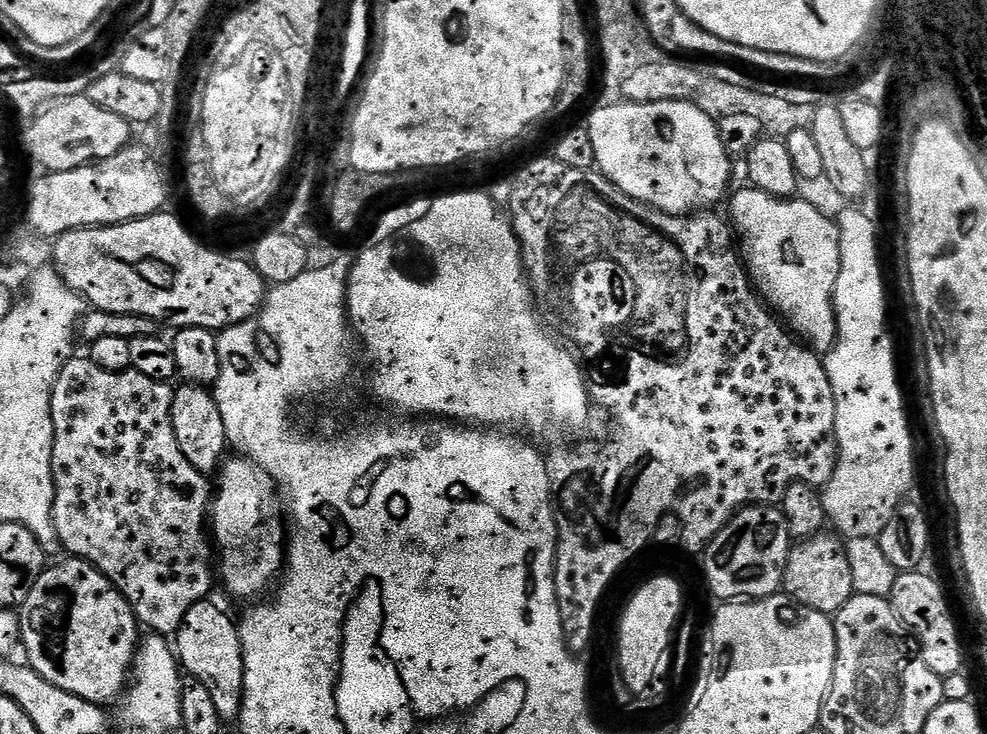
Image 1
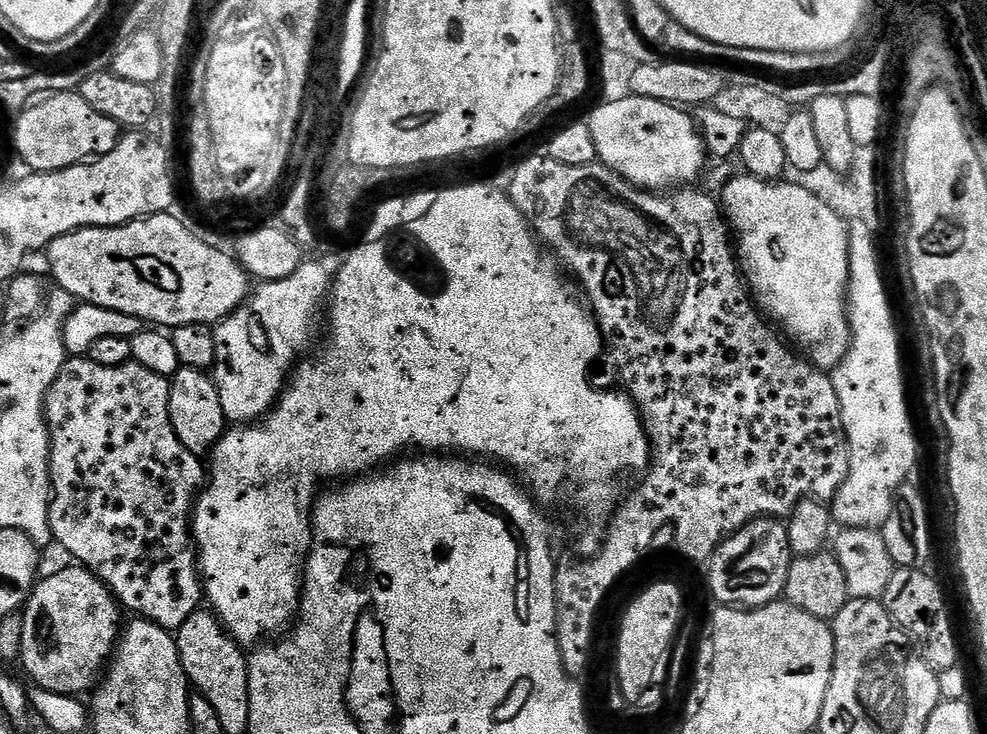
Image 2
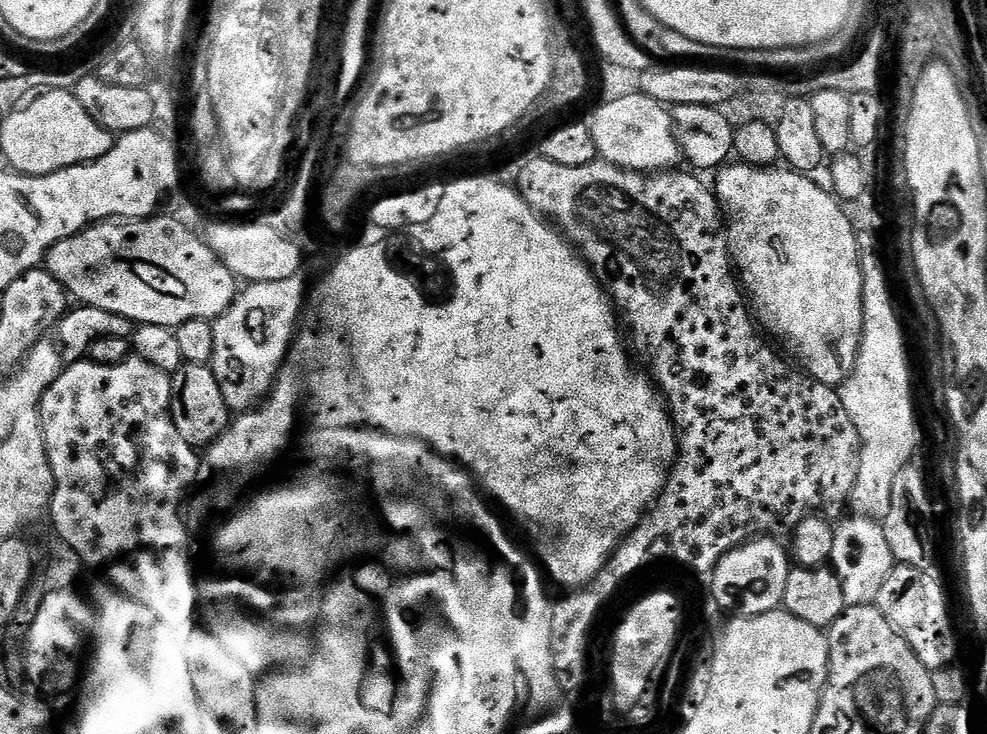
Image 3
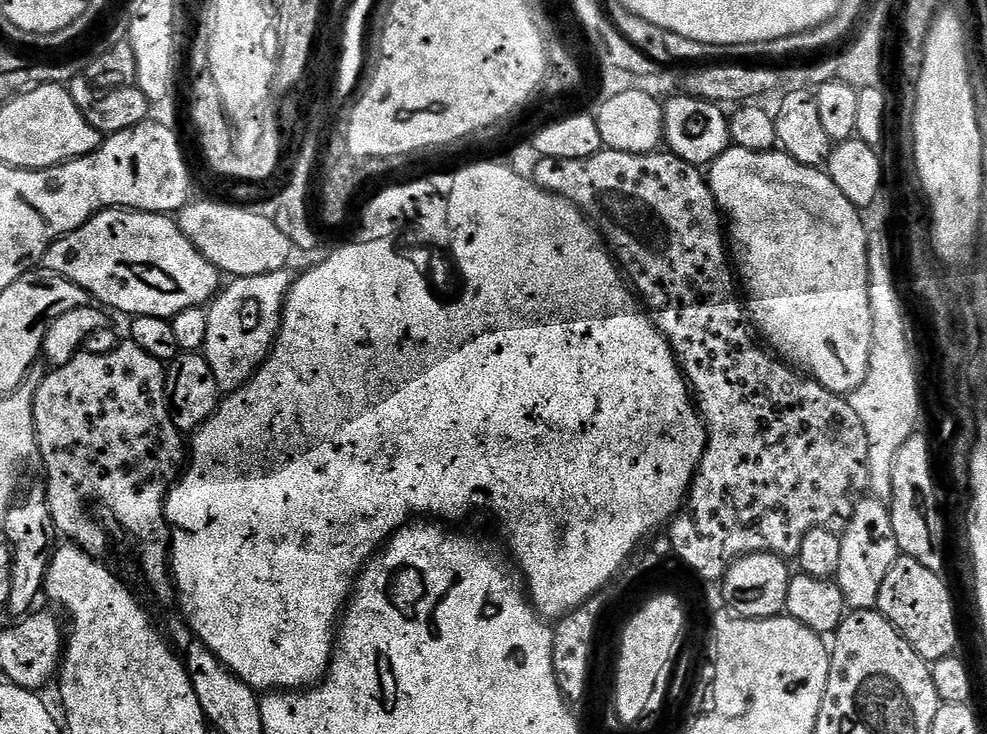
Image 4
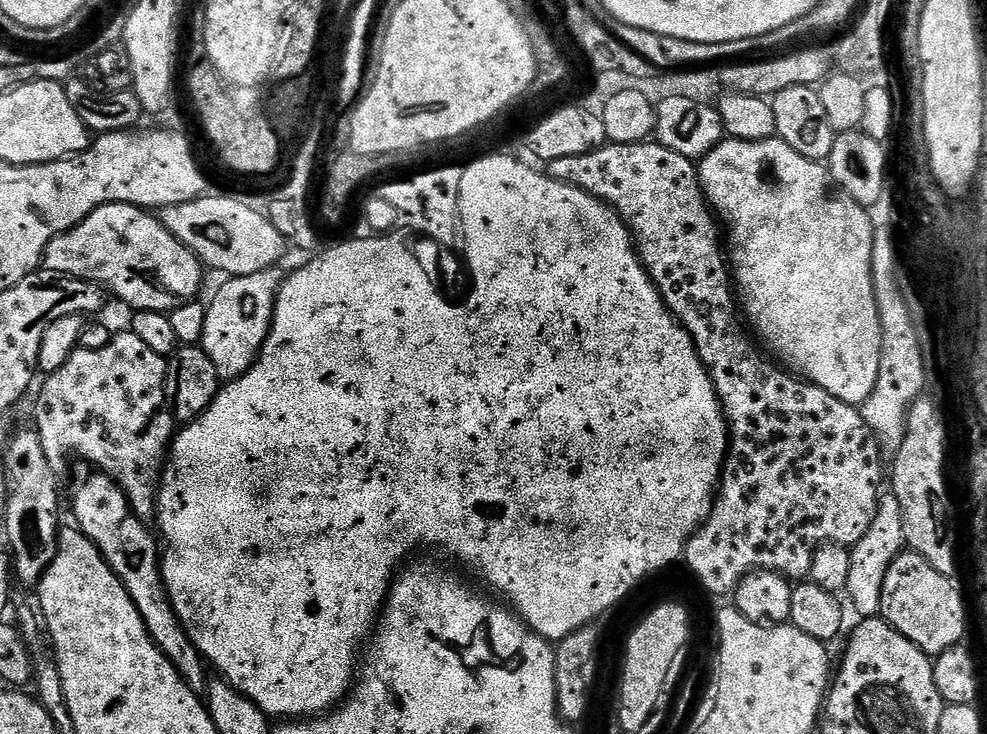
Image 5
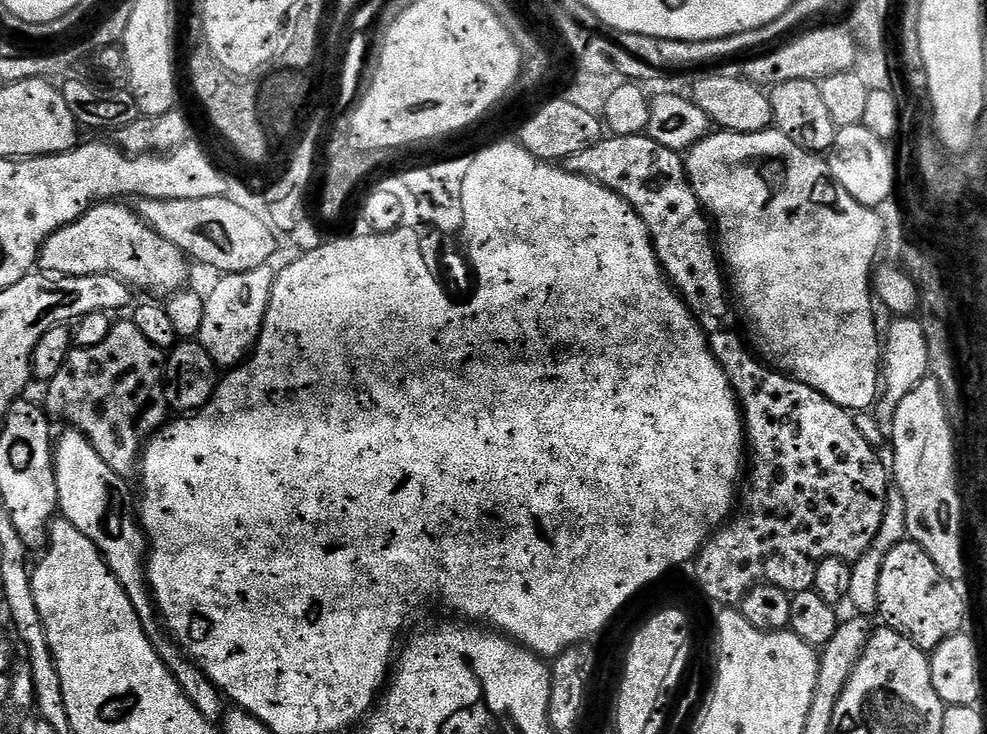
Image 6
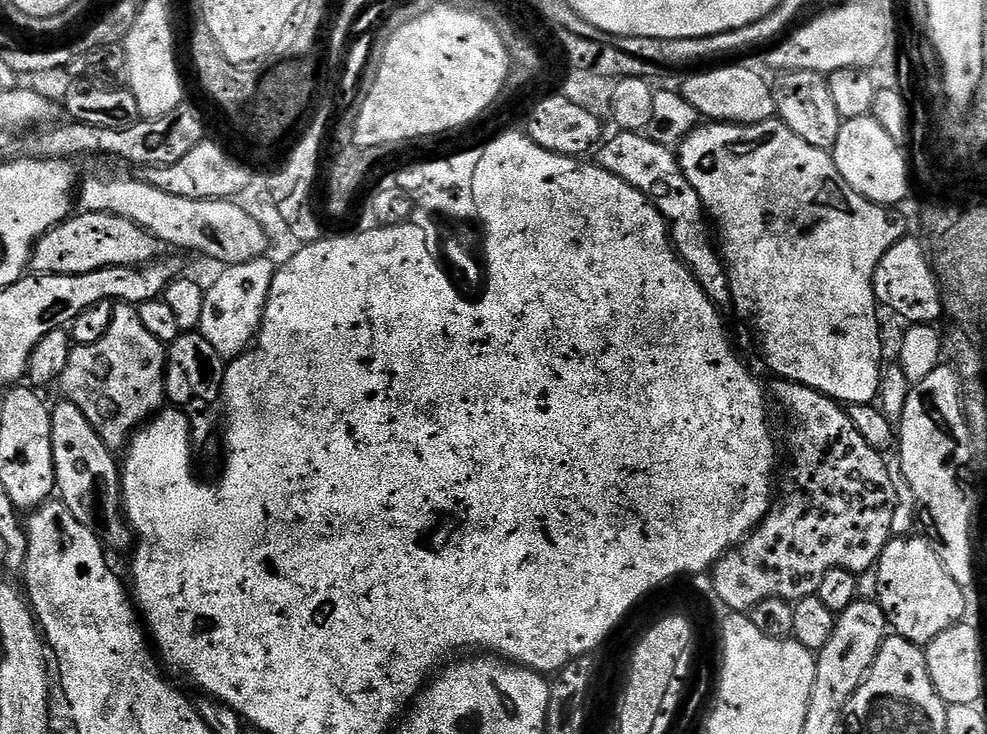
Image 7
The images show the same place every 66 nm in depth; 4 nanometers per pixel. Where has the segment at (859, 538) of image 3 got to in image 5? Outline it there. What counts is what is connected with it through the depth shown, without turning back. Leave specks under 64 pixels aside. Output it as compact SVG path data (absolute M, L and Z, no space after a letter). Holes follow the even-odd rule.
M891 492L885 493L881 497L876 518L871 523L865 537L860 539L851 547L850 573L847 578L845 588L846 598L853 603L852 606L857 617L861 619L873 619L880 613L881 592L883 579L886 570L889 569L890 562L904 550L904 531L902 530L902 512L898 503L898 498Z

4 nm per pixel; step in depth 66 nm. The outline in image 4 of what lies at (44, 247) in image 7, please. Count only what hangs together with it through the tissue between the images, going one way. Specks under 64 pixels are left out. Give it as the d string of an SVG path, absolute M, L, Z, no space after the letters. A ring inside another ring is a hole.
M110 208L103 212L99 212L97 216L92 216L81 228L74 230L70 234L60 236L48 247L48 253L44 255L42 261L43 267L47 271L64 276L68 280L73 280L78 286L82 286L82 290L88 292L89 297L97 305L103 306L105 309L113 308L116 312L125 312L128 318L138 316L153 316L154 318L162 318L163 320L171 320L182 310L187 308L204 308L221 291L222 273L219 268L215 268L208 259L192 243L190 238L186 238L186 234L182 234L179 223L171 215L161 214L158 212L133 212L123 208Z

